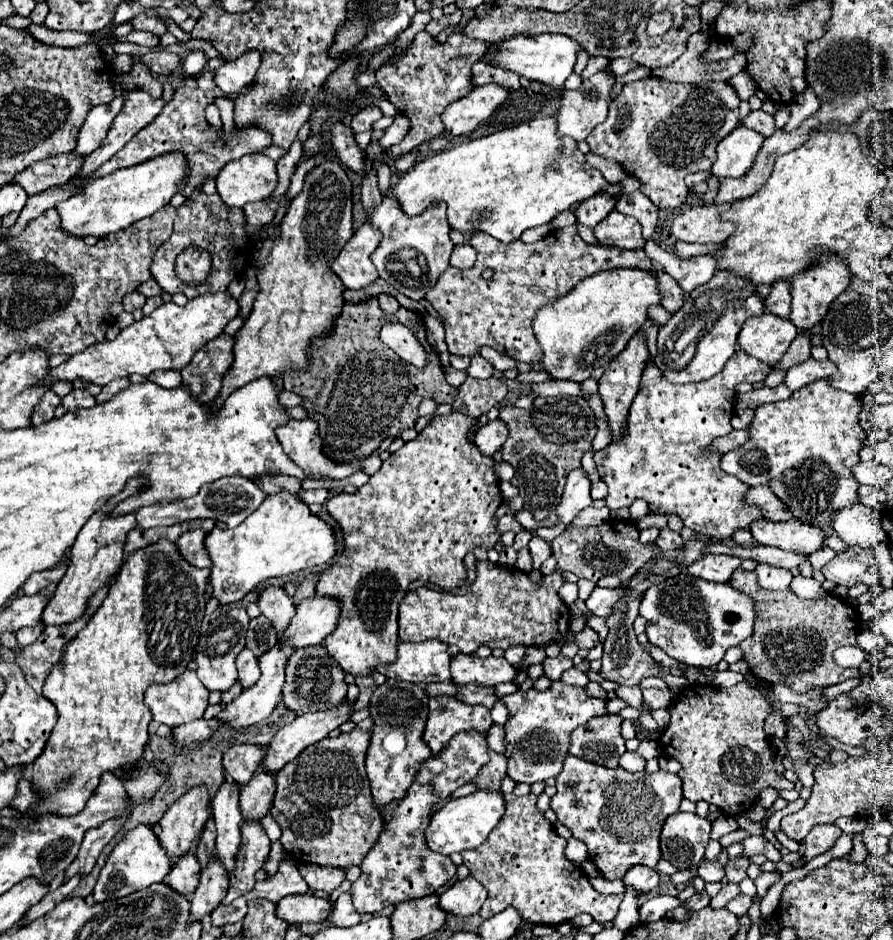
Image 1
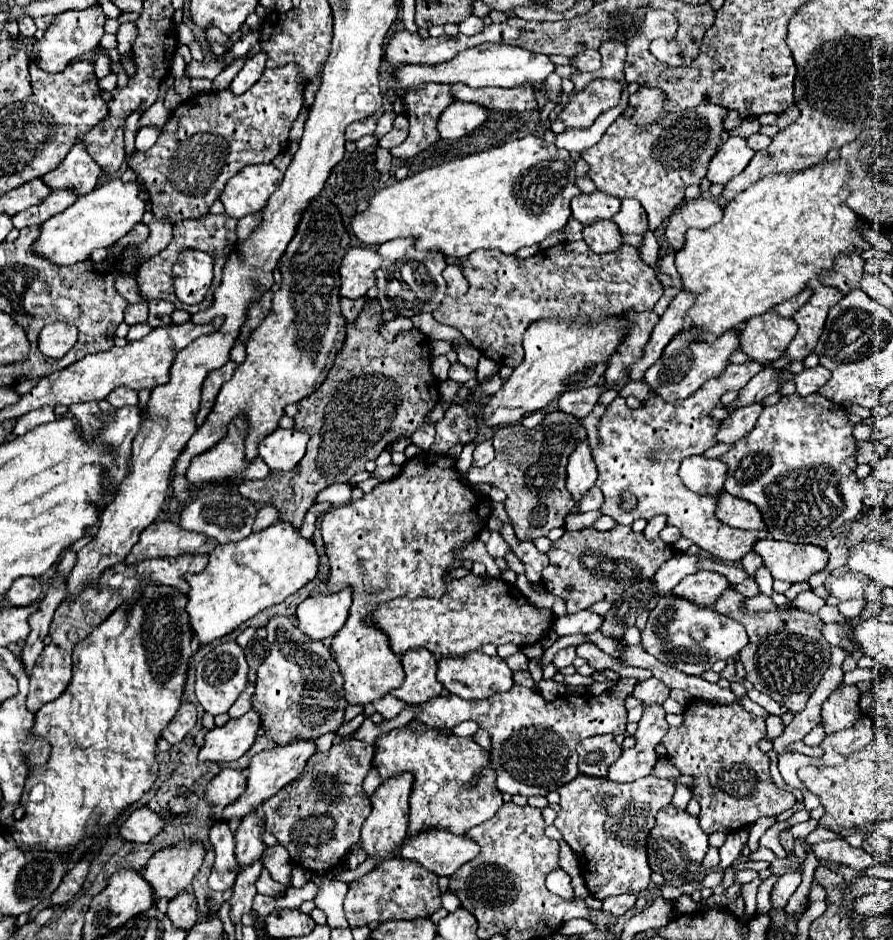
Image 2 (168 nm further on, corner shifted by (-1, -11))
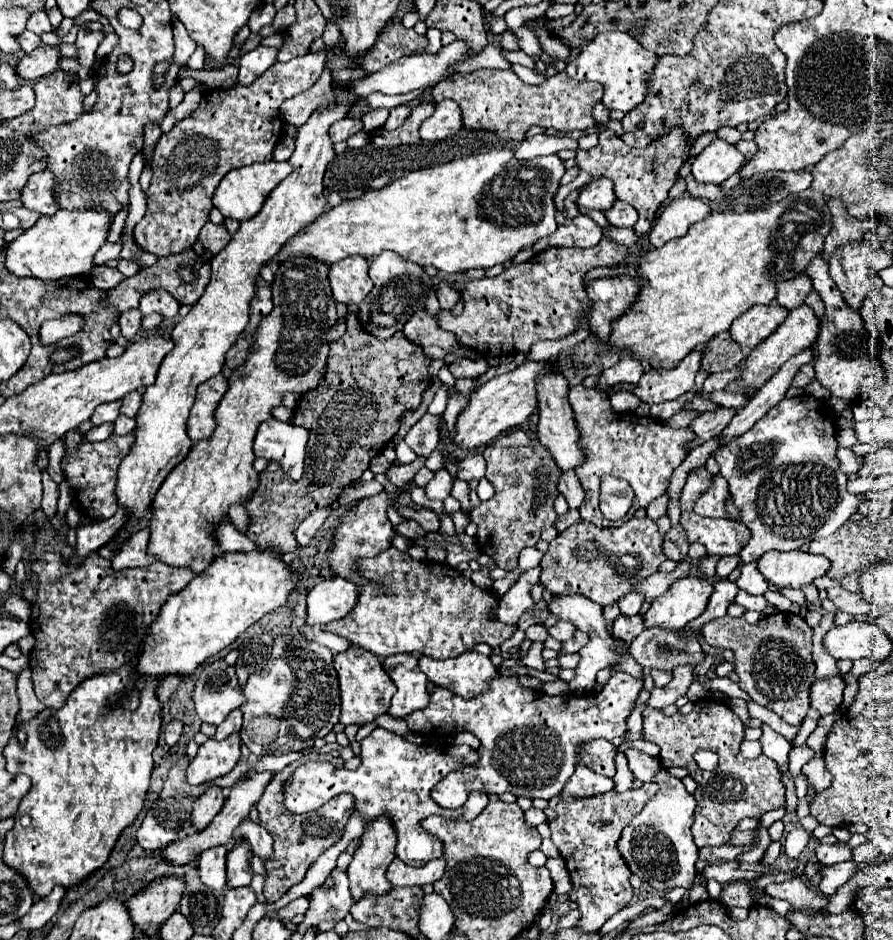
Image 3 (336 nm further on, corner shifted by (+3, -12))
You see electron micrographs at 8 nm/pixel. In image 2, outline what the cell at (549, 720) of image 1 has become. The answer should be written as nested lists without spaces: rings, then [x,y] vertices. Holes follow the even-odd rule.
[[[619,679],[615,689],[621,689],[621,699],[609,697],[609,695],[563,695],[557,697],[555,701],[545,701],[541,697],[541,693],[537,689],[527,689],[527,687],[519,687],[513,685],[509,691],[505,693],[495,693],[489,699],[483,701],[465,701],[457,695],[439,695],[433,697],[431,701],[421,705],[421,713],[417,715],[419,721],[425,721],[425,725],[429,727],[455,727],[461,721],[477,721],[481,727],[485,727],[491,735],[493,741],[493,749],[491,749],[491,763],[497,769],[497,789],[501,793],[507,795],[547,795],[549,791],[555,791],[557,787],[569,783],[575,779],[575,775],[579,773],[577,769],[577,743],[581,743],[585,737],[591,735],[603,735],[603,733],[625,733],[625,725],[627,725],[627,711],[625,711],[625,697],[631,695],[633,691],[633,683],[637,683],[635,679]]]

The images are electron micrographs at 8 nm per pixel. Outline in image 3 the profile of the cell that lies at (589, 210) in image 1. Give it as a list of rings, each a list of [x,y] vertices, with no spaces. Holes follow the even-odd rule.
[[[597,178],[597,180],[593,180],[591,184],[587,184],[583,188],[583,192],[579,194],[577,206],[607,210],[607,208],[613,206],[615,200],[617,200],[617,196],[613,192],[613,182],[605,180],[605,178]]]

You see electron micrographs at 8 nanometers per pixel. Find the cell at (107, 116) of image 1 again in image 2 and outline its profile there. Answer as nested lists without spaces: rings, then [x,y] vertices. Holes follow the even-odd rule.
[[[77,141],[69,151],[69,155],[63,159],[63,163],[59,163],[59,167],[43,175],[43,179],[45,183],[49,183],[53,191],[73,187],[79,195],[83,195],[87,191],[93,191],[93,187],[97,187],[99,175],[101,167],[87,151],[87,145]]]

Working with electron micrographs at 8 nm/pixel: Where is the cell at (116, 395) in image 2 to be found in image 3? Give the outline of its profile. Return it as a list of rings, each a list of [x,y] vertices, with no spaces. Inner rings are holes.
[[[131,392],[129,396],[123,398],[121,412],[123,412],[125,416],[129,416],[129,418],[135,418],[137,412],[139,412],[139,408],[141,408],[141,404],[143,404],[143,396],[141,396],[139,392]]]

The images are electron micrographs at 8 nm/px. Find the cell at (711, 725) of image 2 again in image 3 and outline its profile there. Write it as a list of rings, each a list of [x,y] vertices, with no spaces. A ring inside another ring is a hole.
[[[711,698],[699,700],[691,714],[667,716],[663,710],[645,708],[643,710],[643,734],[645,740],[655,742],[661,748],[661,764],[663,766],[683,766],[691,772],[693,780],[699,784],[695,790],[697,808],[695,822],[691,826],[693,842],[697,848],[703,846],[721,846],[729,840],[729,830],[747,816],[763,816],[769,810],[775,810],[785,804],[785,788],[781,784],[781,772],[777,764],[759,756],[755,760],[747,760],[739,752],[739,744],[743,740],[743,722],[739,716],[723,702],[713,702]],[[697,748],[709,748],[719,754],[719,764],[713,772],[699,770],[693,762],[693,752]]]

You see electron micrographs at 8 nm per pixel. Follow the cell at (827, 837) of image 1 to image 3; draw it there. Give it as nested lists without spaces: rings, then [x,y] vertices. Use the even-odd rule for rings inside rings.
[[[819,844],[817,846],[817,860],[823,864],[823,866],[831,866],[831,864],[839,864],[839,862],[845,862],[845,860],[851,860],[853,854],[851,854],[851,848],[847,844]]]

